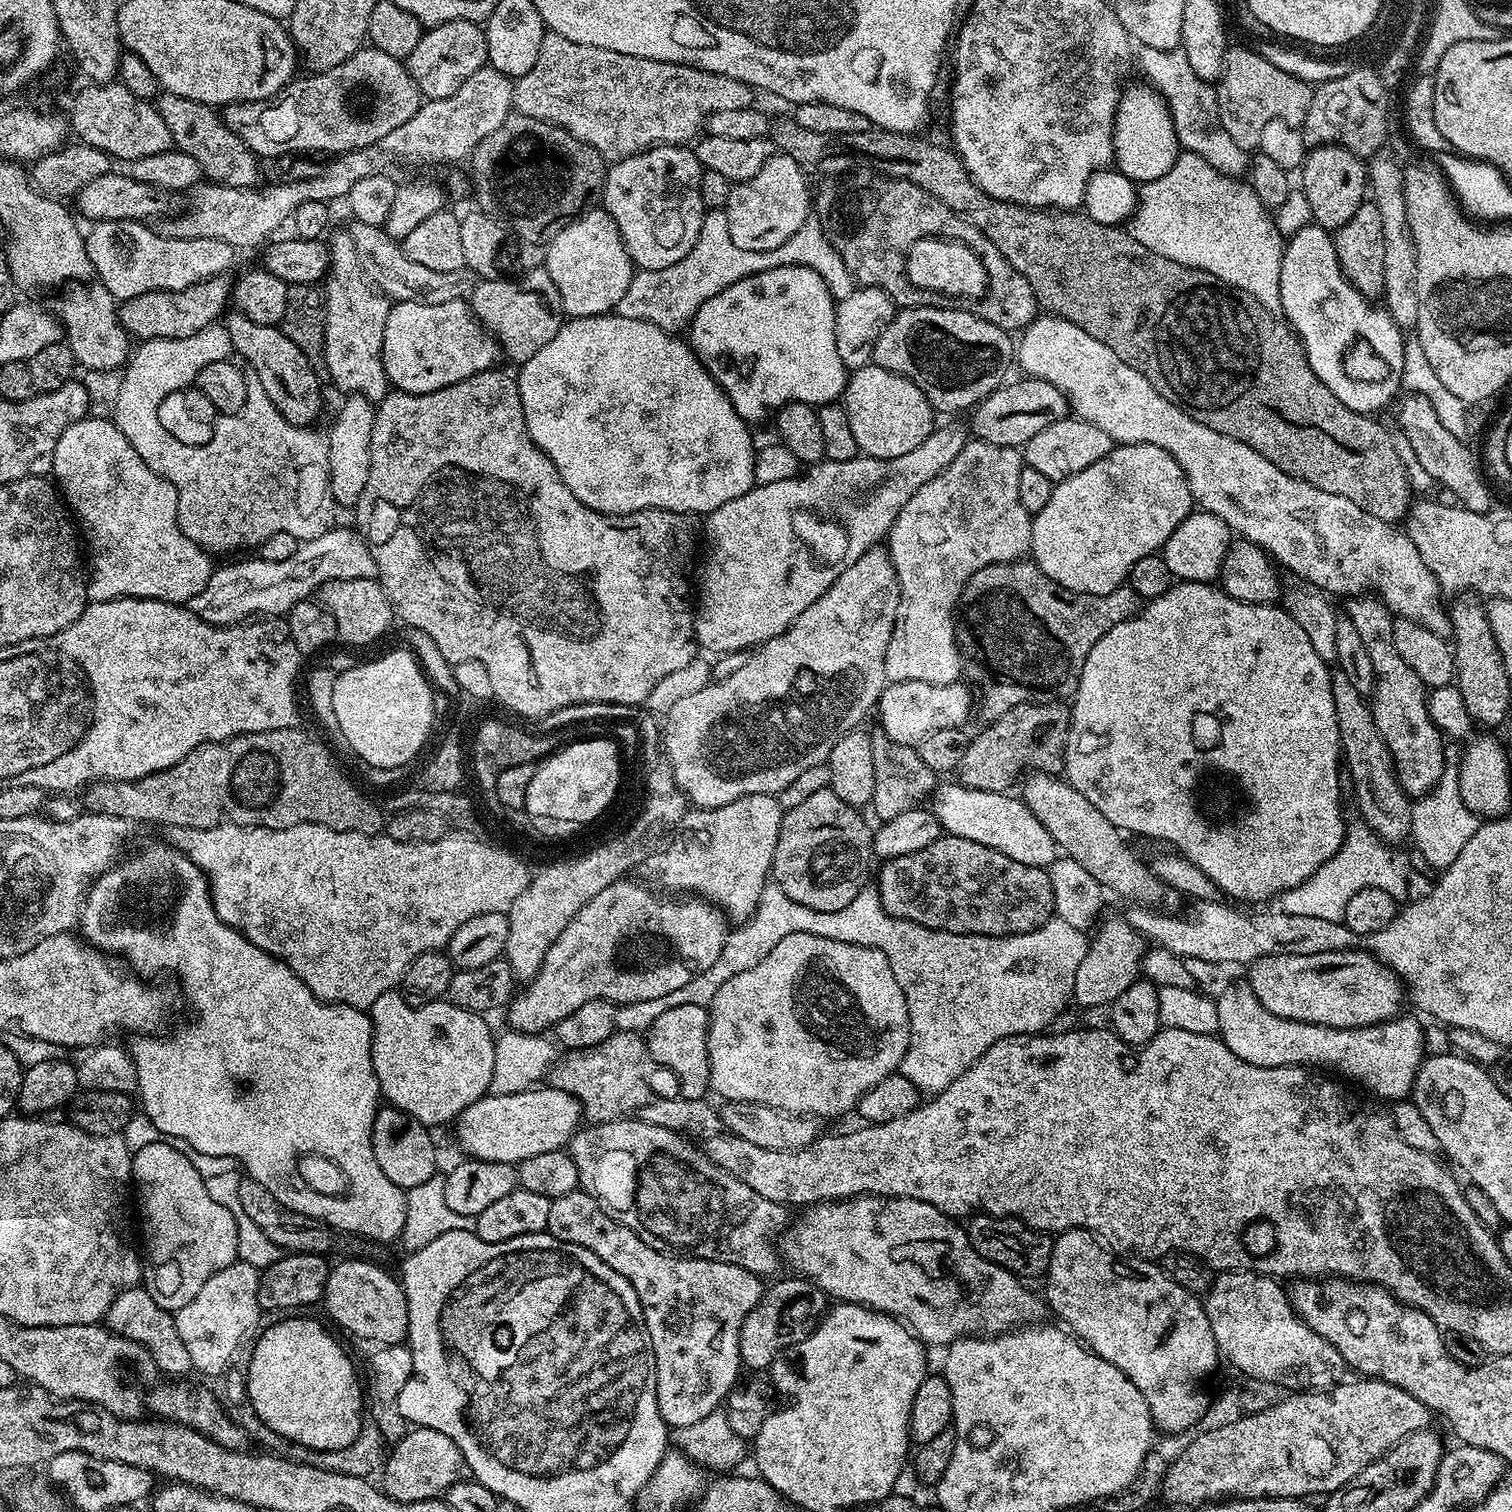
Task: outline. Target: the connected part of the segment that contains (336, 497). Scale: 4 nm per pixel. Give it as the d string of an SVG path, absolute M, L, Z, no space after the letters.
M349 395L348 400L336 412L336 421L332 424L332 429L327 429L326 439L328 442L328 461L330 462L330 490L333 501L337 505L355 506L358 498L362 494L362 489L366 486L366 478L370 478L370 434L374 430L374 418L376 409L373 401L365 396Z

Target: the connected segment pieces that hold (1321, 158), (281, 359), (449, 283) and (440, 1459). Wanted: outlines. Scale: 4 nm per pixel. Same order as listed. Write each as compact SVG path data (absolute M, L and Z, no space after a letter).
M1322 144L1311 149L1305 155L1298 175L1299 187L1306 194L1306 202L1310 202L1312 220L1322 228L1337 230L1346 226L1358 208L1366 203L1369 186L1365 161L1340 144Z
M235 310L227 313L223 324L228 331L229 342L236 347L235 355L241 361L248 360L247 367L256 371L255 383L266 390L266 398L274 402L282 418L286 418L286 422L291 424L311 425L312 419L324 408L324 396L320 393L322 380L314 374L306 354L302 354L302 350L298 350L298 346L294 346L294 342L286 338L283 327L250 322L250 318Z
M353 219L346 231L354 238L354 246L358 249L358 262L364 275L368 277L377 292L388 297L392 302L454 302L471 297L478 277L471 268L462 267L458 270L429 270L411 258L406 258L403 247L393 242L383 227L367 225Z
M413 1427L405 1431L401 1440L395 1441L393 1448L396 1449L387 1453L382 1469L382 1490L394 1500L435 1500L443 1497L450 1486L469 1479L468 1460L462 1458L462 1450L458 1450L458 1446L454 1446L446 1434L438 1434L438 1430Z

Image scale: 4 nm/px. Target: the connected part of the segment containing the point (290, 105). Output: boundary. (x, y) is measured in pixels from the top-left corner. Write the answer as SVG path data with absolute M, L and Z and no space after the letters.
M371 46L360 47L353 56L346 58L346 62L330 70L302 76L293 79L278 95L268 100L245 100L239 104L229 104L223 109L224 124L234 130L234 134L238 134L238 138L242 138L257 157L288 158L293 154L320 154L316 152L339 154L370 148L379 145L380 140L390 134L390 130L396 130L402 123L409 121L422 103L420 91L410 78L405 63Z

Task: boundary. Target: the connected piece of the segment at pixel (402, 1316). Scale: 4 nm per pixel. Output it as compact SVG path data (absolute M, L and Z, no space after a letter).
M364 1258L333 1263L328 1269L322 1308L340 1328L360 1340L373 1340L373 1345L403 1344L408 1334L408 1303L403 1283L384 1268Z

